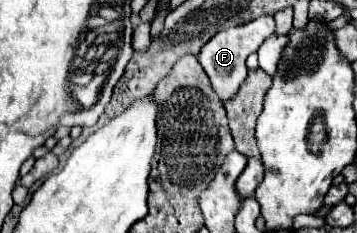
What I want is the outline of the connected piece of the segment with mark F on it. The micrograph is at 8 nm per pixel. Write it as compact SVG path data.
M259 17L259 19L255 19L251 23L245 23L241 27L223 29L223 31L215 33L211 37L211 41L207 41L207 45L203 45L197 59L199 59L201 67L205 69L205 73L209 75L211 85L213 85L213 89L219 95L221 101L229 101L229 99L233 99L237 95L239 87L243 85L243 81L247 77L247 67L245 67L247 55L255 53L261 47L261 43L269 35L273 35L273 31L275 31L273 17Z

